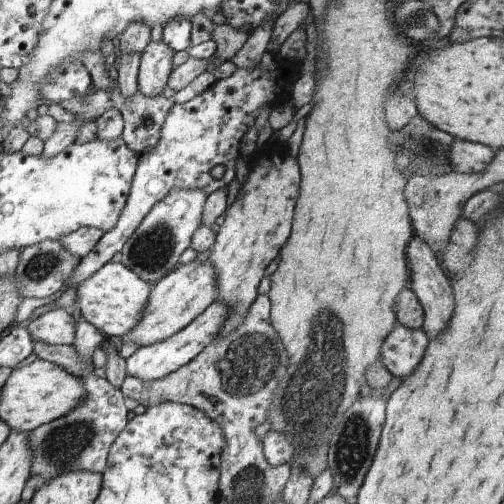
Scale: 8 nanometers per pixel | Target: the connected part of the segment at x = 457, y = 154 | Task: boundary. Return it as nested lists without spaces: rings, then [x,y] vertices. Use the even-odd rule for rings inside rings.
[[[455,139],[450,148],[452,168],[460,173],[478,173],[486,170],[495,157],[495,151],[486,145]]]

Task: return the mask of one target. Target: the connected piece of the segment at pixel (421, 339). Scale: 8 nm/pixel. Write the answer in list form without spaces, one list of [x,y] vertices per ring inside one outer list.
[[[396,322],[388,338],[384,338],[380,350],[381,362],[392,376],[403,381],[416,370],[416,366],[424,358],[428,342],[428,334],[423,328],[406,328],[400,322]]]

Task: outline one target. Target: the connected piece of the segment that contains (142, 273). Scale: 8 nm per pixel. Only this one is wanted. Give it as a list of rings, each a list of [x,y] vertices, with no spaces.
[[[172,190],[168,196],[152,206],[137,226],[136,232],[128,238],[122,248],[122,264],[136,272],[146,282],[156,284],[161,278],[170,274],[180,263],[182,253],[191,246],[194,232],[202,225],[204,205],[208,194],[198,190]]]

